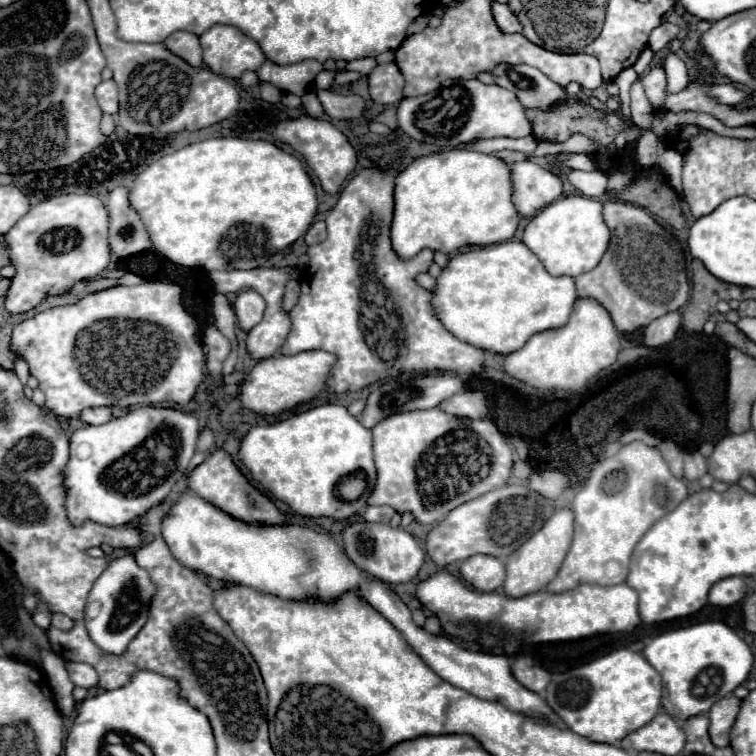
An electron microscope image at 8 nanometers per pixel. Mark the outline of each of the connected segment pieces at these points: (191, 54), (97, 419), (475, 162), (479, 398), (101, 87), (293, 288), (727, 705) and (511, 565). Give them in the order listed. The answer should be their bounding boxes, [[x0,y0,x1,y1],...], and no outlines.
[[163,31,203,69],[81,407,115,425],[391,151,519,261],[439,391,487,419],[95,79,119,113],[283,277,299,311],[709,695,741,747],[503,507,573,597]]

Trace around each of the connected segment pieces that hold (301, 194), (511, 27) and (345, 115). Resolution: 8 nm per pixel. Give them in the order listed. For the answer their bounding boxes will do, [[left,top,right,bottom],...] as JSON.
[[129,137,317,271],[493,3,521,33],[319,91,365,121]]

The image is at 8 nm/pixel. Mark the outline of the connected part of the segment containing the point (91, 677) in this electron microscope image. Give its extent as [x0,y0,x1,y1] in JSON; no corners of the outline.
[65,661,97,687]

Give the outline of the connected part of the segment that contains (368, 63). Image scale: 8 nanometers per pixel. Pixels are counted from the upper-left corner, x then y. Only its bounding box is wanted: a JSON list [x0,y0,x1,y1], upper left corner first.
[346,57,377,77]

